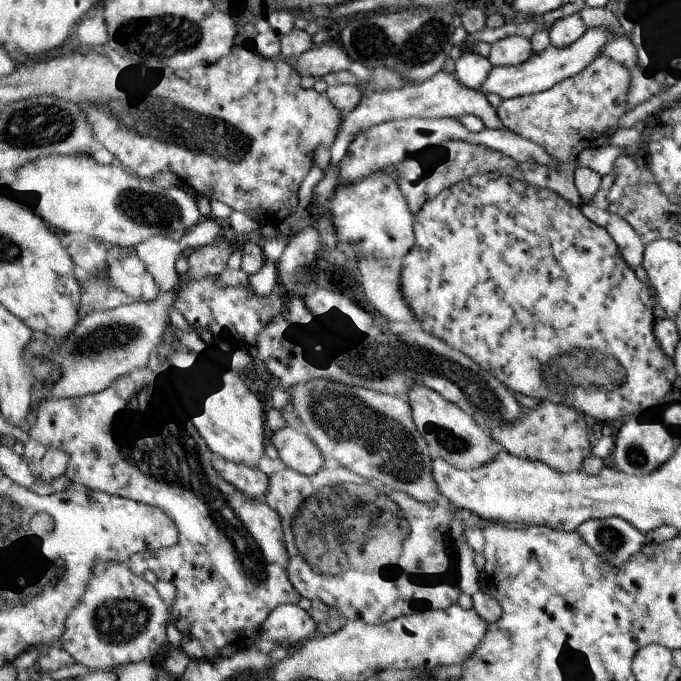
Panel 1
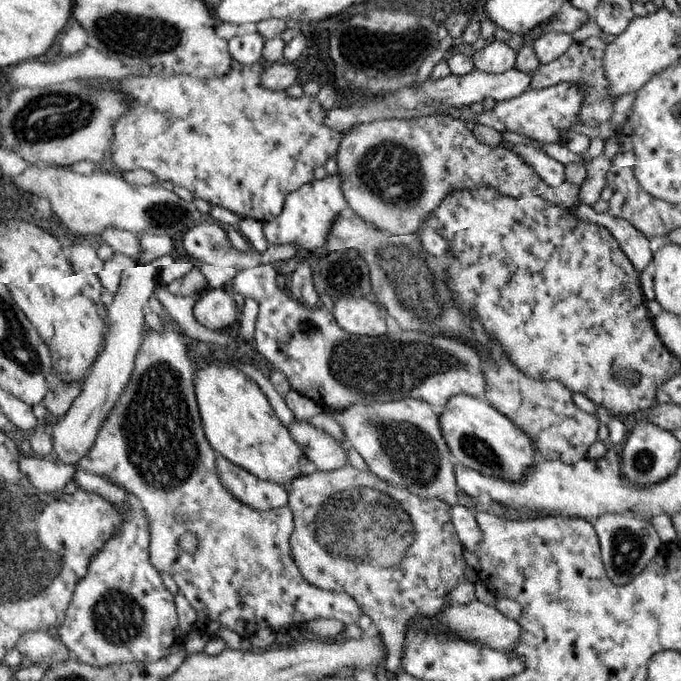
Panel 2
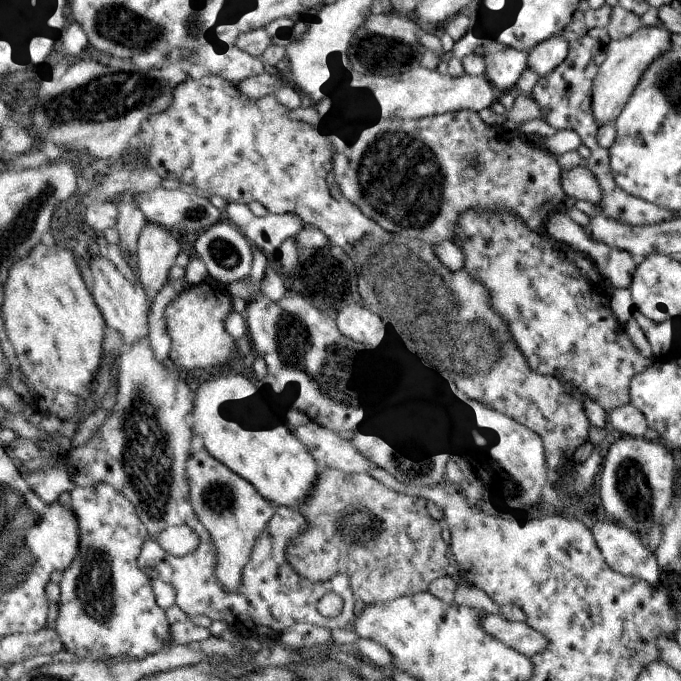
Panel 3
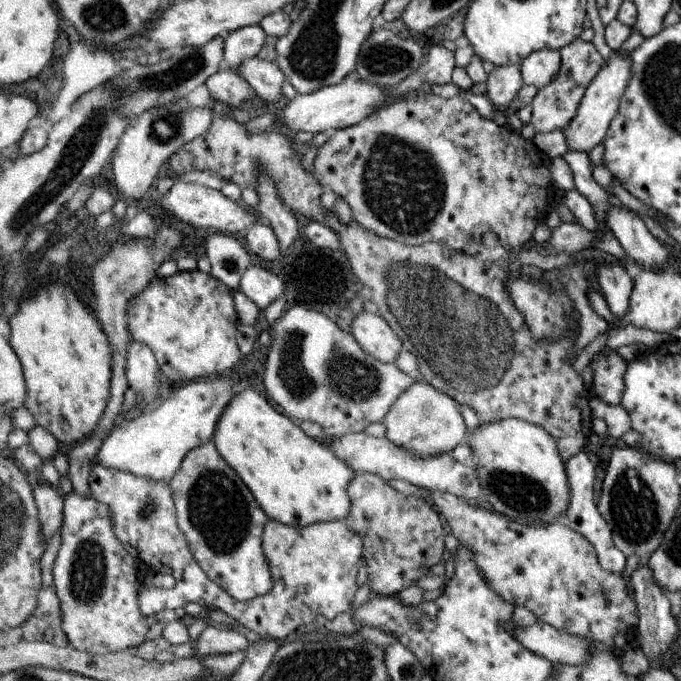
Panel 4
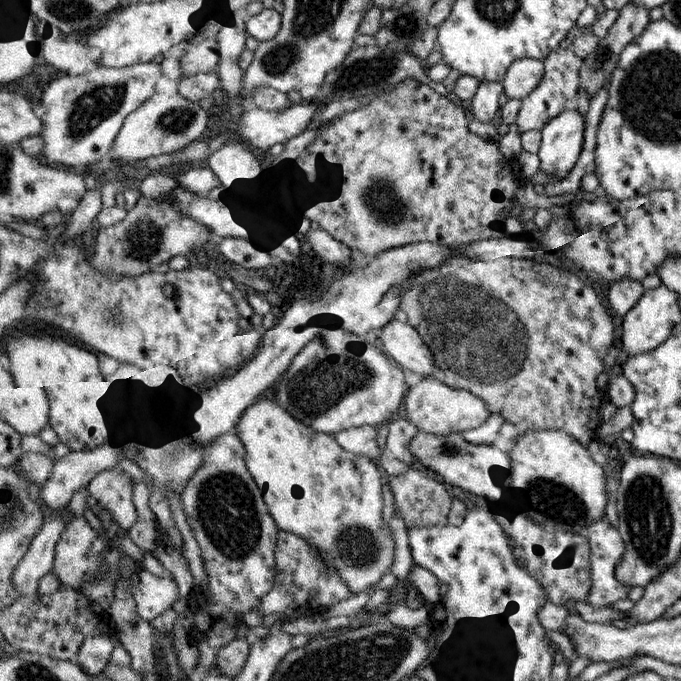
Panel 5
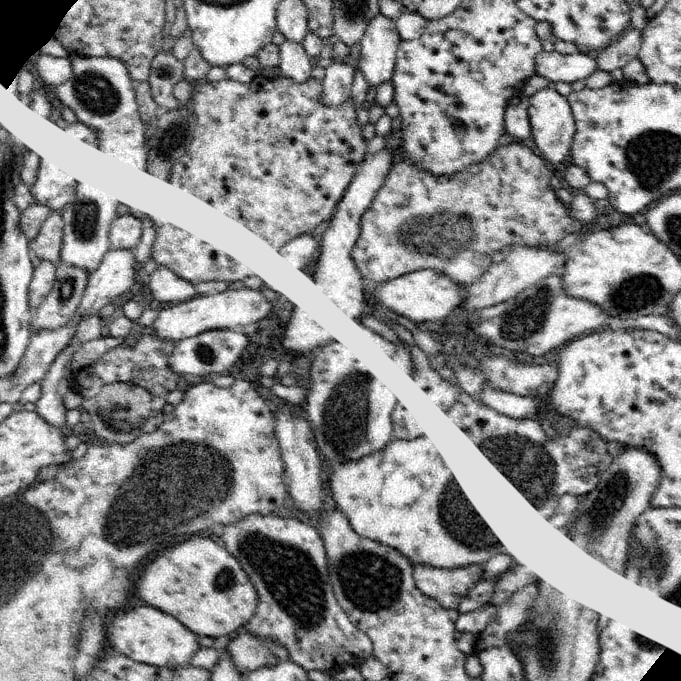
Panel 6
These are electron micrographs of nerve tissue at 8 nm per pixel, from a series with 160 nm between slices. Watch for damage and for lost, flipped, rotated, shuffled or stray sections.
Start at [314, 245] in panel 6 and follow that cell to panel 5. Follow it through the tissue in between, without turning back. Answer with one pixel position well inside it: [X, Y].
[324, 244]

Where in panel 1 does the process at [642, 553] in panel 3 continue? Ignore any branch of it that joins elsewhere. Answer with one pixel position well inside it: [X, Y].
[617, 541]

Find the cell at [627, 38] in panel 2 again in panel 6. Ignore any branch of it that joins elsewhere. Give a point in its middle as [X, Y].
[377, 51]

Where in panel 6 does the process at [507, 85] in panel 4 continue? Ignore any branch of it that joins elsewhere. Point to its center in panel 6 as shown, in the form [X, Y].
[295, 60]

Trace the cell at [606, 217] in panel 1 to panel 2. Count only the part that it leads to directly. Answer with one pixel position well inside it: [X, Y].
[635, 245]

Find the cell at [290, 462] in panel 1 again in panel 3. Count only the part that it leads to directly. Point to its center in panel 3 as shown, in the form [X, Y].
[329, 450]

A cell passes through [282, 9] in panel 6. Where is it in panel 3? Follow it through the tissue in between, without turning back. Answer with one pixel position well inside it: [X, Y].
[553, 52]

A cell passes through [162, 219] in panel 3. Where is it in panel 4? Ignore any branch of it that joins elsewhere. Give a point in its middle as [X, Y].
[193, 204]

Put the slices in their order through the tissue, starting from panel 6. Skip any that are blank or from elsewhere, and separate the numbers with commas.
6, 5, 4, 3, 2, 1

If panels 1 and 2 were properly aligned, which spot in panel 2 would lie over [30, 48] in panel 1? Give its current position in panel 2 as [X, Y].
[20, 50]

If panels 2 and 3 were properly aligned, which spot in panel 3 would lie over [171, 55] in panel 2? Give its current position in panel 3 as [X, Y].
[181, 53]

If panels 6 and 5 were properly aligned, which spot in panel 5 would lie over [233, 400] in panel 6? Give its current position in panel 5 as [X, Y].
[222, 309]

